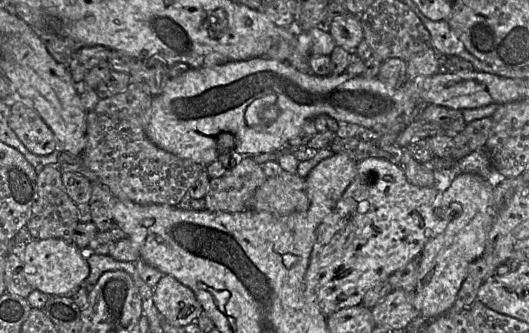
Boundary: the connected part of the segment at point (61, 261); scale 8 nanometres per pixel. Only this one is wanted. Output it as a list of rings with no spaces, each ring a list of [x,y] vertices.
[[[58,238],[28,242],[23,250],[23,262],[25,278],[33,290],[49,295],[73,297],[90,272],[86,253],[73,242],[66,242]]]

